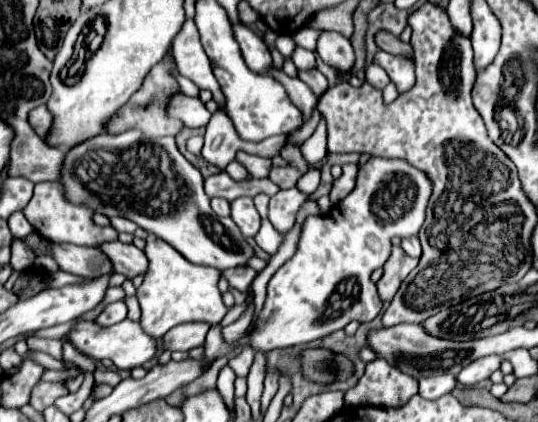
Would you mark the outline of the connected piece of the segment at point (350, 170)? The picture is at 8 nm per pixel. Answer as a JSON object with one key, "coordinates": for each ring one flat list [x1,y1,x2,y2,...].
{"coordinates":[[345,164,345,166,343,166,341,178,333,182,333,190,331,190,331,200,333,200,333,204,341,202,341,200,355,188,357,172,359,172,359,166,357,166,357,164]]}

